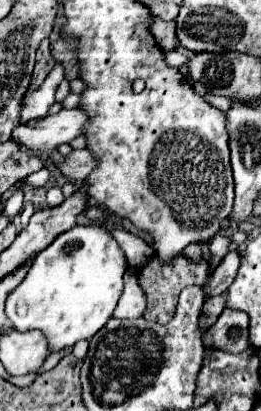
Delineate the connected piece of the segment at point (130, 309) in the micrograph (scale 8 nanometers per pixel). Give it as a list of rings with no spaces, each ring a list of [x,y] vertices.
[[[127,271],[123,279],[125,279],[125,291],[123,291],[123,295],[119,299],[119,305],[117,305],[113,315],[117,319],[137,319],[143,313],[145,297],[143,297],[143,293],[139,289],[137,277],[131,271]]]

